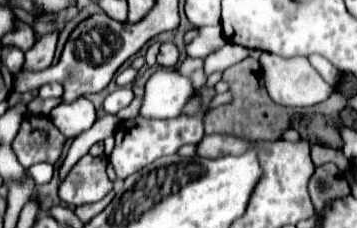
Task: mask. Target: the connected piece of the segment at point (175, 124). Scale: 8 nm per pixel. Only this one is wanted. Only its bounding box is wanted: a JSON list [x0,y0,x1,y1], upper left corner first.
[109,87,215,179]

